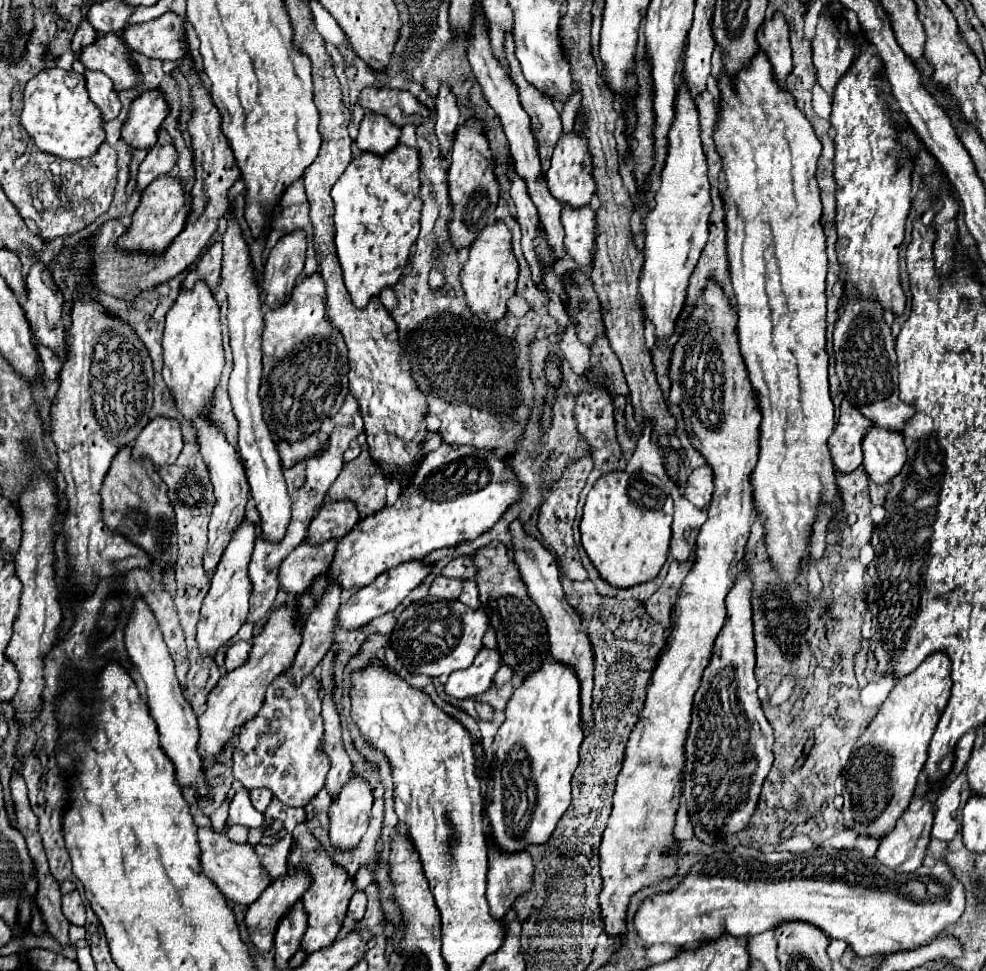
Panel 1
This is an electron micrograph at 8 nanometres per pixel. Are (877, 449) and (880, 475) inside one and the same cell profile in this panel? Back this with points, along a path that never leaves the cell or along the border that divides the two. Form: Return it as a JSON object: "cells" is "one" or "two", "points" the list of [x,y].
{"cells":"one","points":[[879,475]]}

